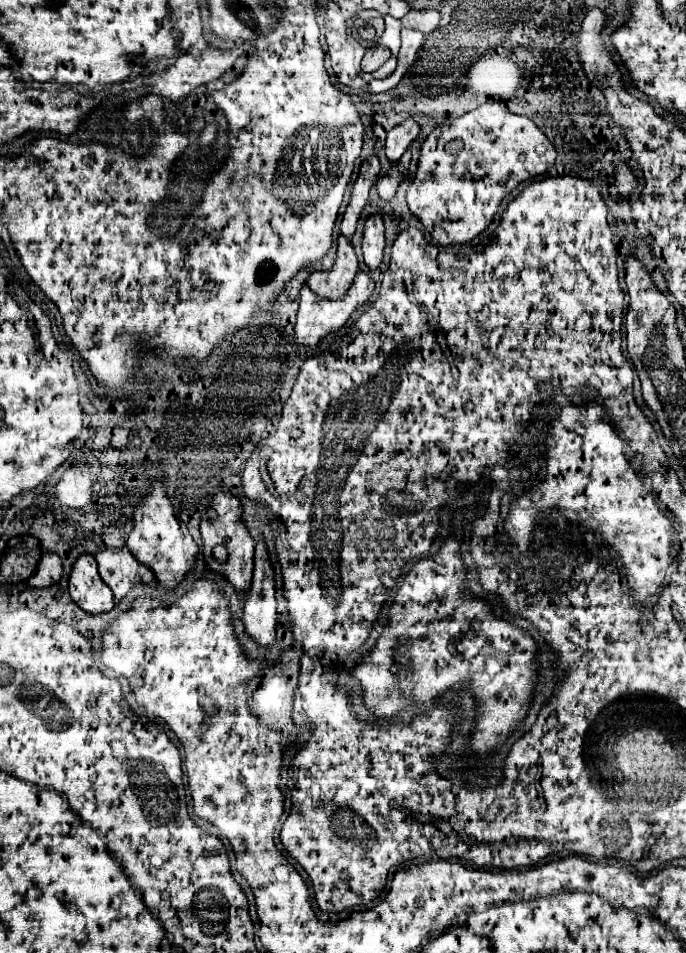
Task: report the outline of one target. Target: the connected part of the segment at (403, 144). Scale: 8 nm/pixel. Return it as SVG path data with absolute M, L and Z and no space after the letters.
M406 120L404 124L392 128L386 138L386 156L390 162L396 162L412 144L412 140L420 134L420 126L414 120Z

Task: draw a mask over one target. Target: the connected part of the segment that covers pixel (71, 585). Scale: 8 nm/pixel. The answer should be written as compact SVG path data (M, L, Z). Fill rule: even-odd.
M82 554L76 560L68 580L68 590L72 600L88 614L104 614L116 606L114 594L100 578L96 560L90 554Z

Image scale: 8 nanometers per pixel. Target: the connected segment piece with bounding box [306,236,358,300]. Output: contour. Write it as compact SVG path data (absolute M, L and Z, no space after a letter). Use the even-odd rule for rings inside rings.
M340 236L338 238L338 256L328 272L312 272L308 278L308 288L320 298L326 300L338 300L348 292L348 288L354 282L354 276L358 274L358 258L354 254L352 244Z

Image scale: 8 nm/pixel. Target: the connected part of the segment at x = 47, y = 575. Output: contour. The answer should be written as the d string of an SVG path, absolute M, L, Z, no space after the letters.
M44 554L38 566L38 572L28 578L28 584L34 588L48 588L62 578L62 562L56 554Z

